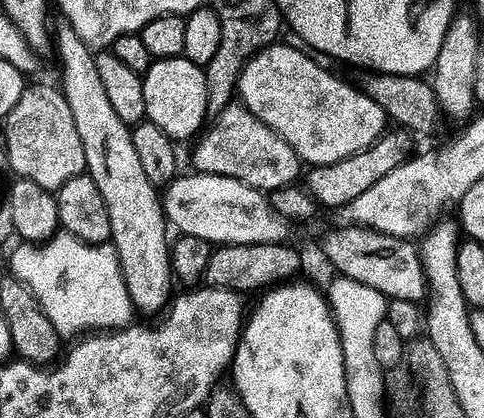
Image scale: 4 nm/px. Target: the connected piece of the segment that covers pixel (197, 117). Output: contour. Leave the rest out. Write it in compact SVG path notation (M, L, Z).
M183 57L179 59L161 59L159 61L153 62L152 67L148 71L148 74L144 76L144 88L146 89L146 109L148 110L147 122L158 125L158 129L162 129L162 133L166 133L172 139L177 141L183 141L183 139L188 139L191 135L199 136L201 134L202 128L200 126L206 123L208 119L208 86L206 85L206 77L204 76L205 68L194 65L189 59Z

